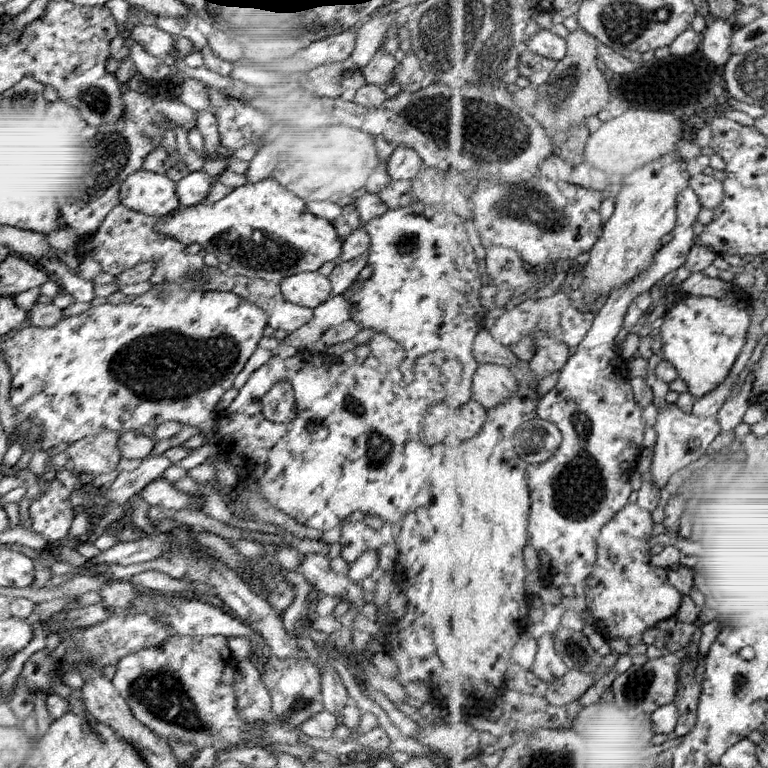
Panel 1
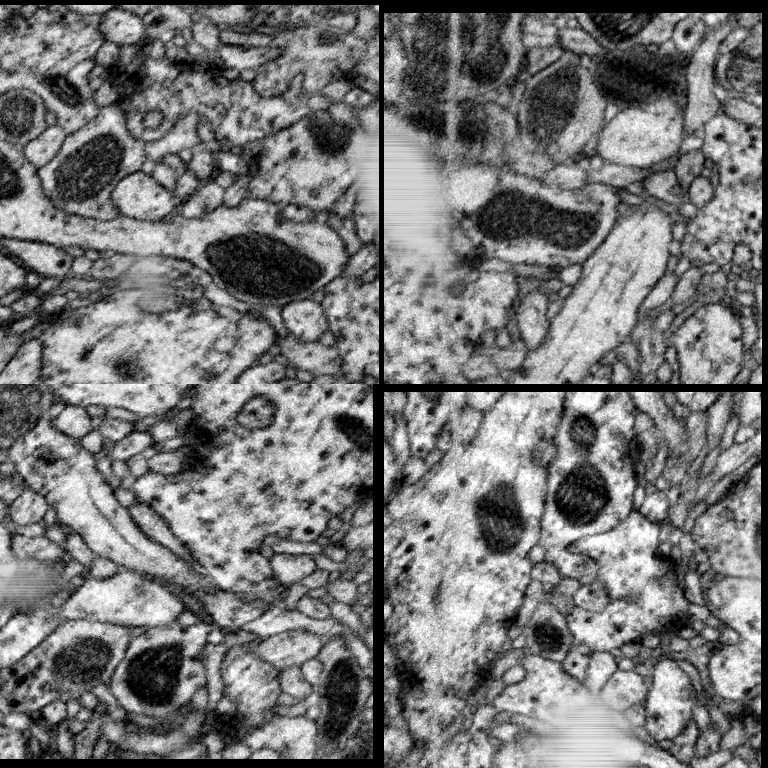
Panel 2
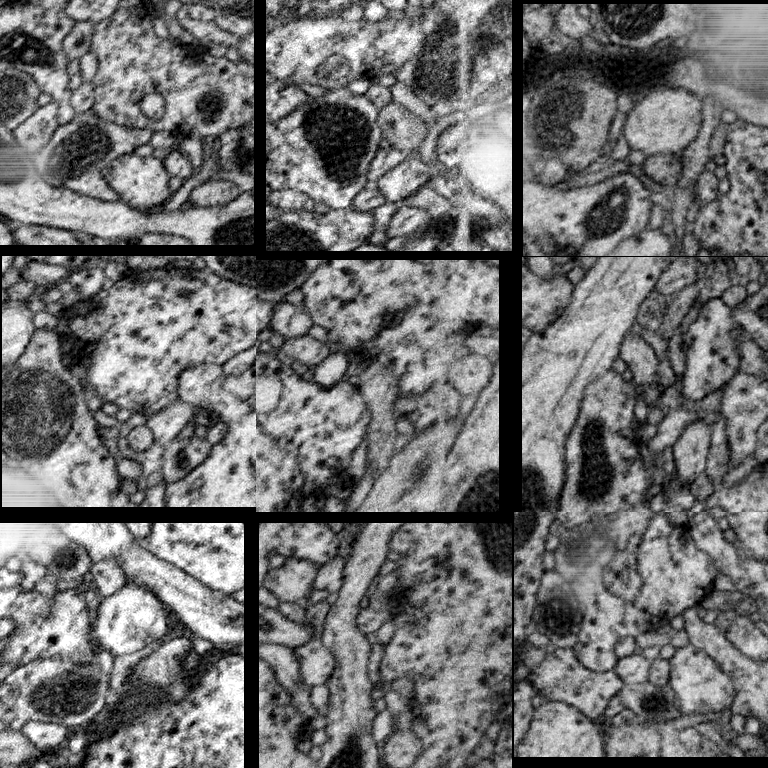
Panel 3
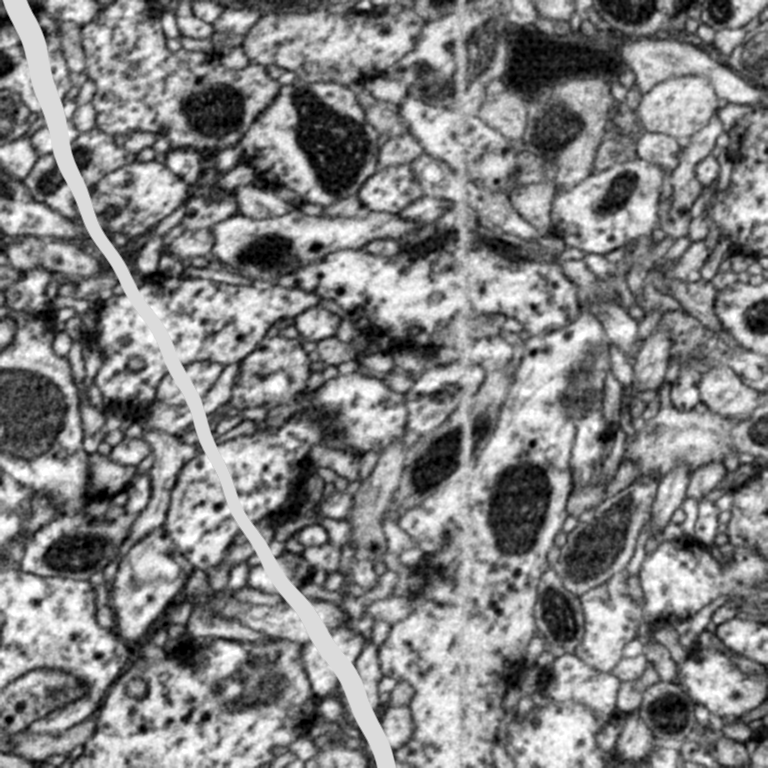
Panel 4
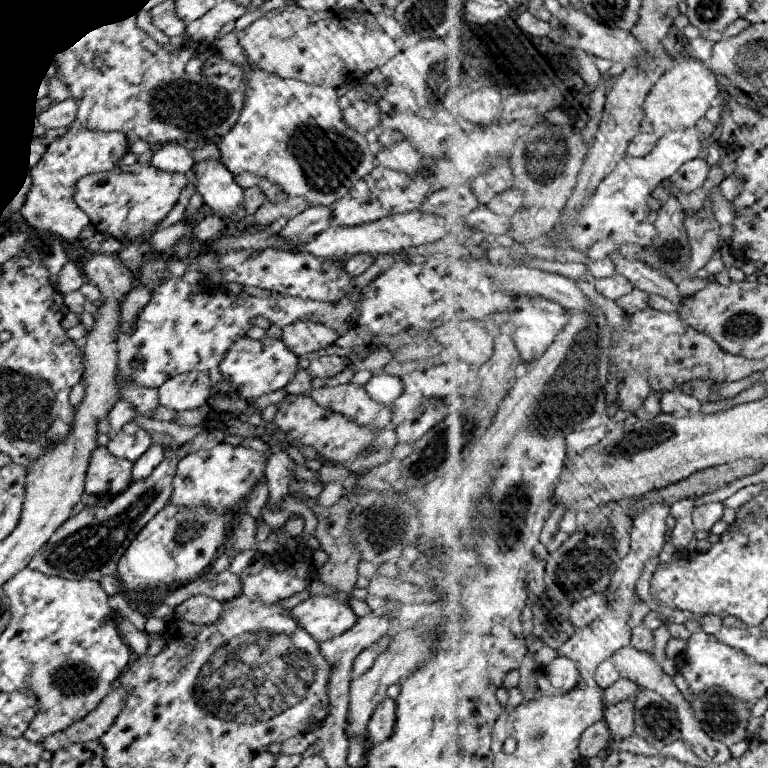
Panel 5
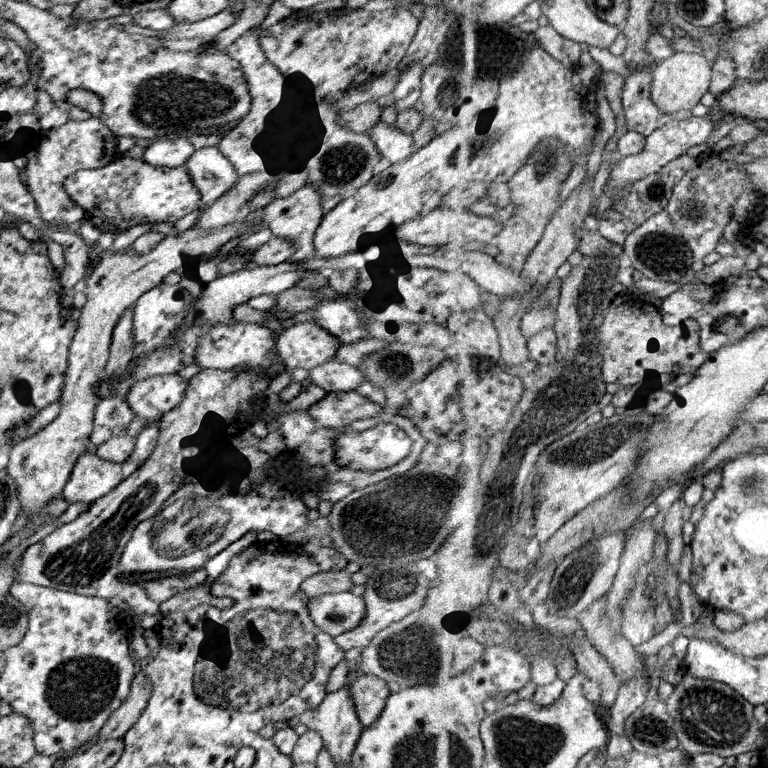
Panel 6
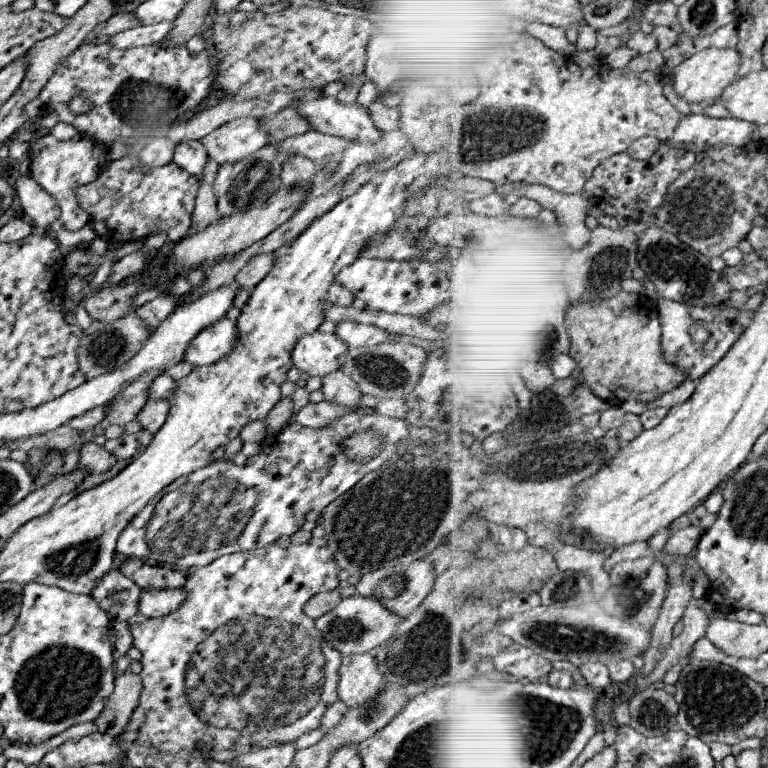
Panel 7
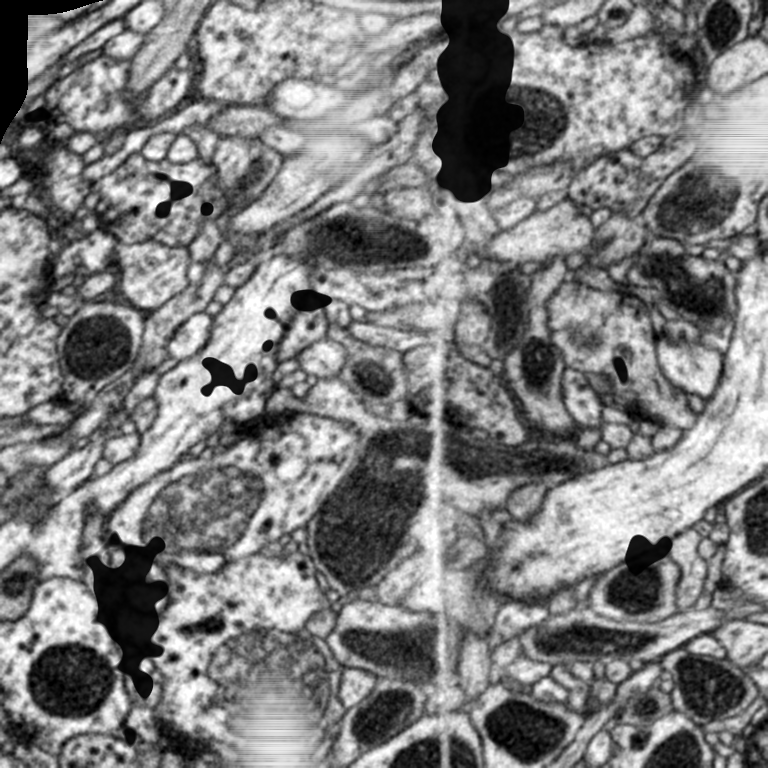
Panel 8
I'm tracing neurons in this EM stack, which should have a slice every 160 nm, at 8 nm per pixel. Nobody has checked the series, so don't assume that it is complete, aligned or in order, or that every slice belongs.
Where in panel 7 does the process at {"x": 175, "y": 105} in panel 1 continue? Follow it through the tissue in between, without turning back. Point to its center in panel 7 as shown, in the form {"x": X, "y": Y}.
{"x": 58, "y": 167}

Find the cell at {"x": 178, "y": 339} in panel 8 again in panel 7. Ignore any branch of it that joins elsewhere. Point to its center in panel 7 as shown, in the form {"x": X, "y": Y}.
{"x": 214, "y": 342}

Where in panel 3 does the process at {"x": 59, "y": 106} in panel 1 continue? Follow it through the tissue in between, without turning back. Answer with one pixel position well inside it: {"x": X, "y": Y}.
{"x": 37, "y": 131}

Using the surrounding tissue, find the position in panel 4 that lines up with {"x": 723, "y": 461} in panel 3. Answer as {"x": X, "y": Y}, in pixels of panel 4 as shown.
{"x": 716, "y": 460}

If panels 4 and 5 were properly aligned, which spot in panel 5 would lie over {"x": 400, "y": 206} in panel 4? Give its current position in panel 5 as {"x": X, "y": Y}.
{"x": 390, "y": 211}

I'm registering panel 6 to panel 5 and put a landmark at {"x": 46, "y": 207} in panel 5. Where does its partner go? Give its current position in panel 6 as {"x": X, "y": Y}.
{"x": 41, "y": 200}

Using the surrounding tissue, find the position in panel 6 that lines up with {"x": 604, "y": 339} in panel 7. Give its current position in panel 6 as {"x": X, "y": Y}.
{"x": 602, "y": 334}

